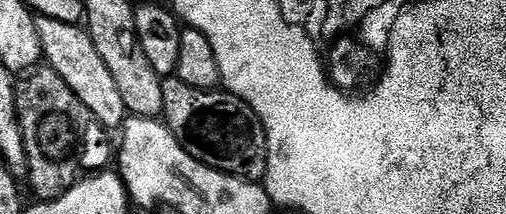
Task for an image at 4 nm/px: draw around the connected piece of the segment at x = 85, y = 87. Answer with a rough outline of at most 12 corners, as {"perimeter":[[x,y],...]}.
{"perimeter":[[36,16],[43,59],[105,129],[126,109],[88,31]]}

